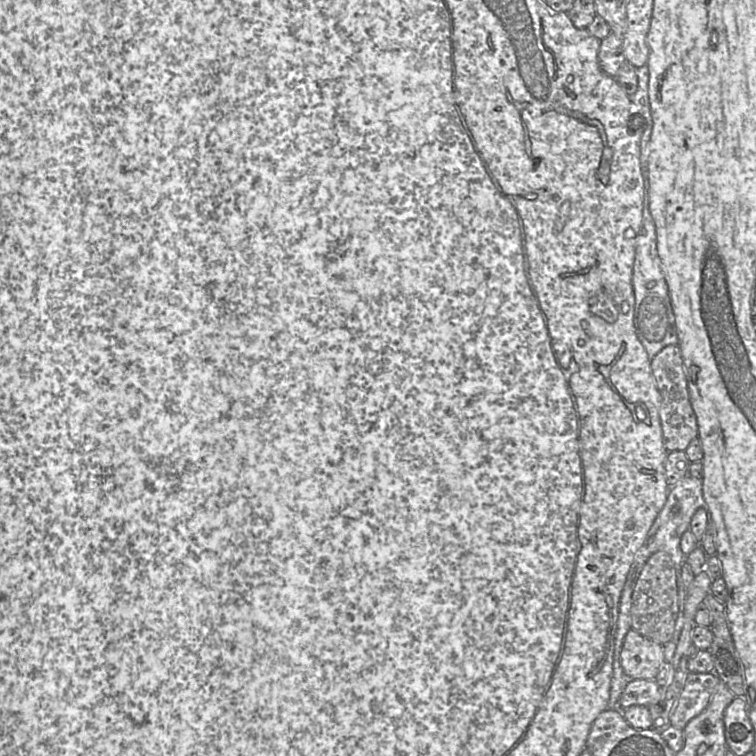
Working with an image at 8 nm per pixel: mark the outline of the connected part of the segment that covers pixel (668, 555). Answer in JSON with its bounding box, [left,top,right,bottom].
[610,475,706,708]

